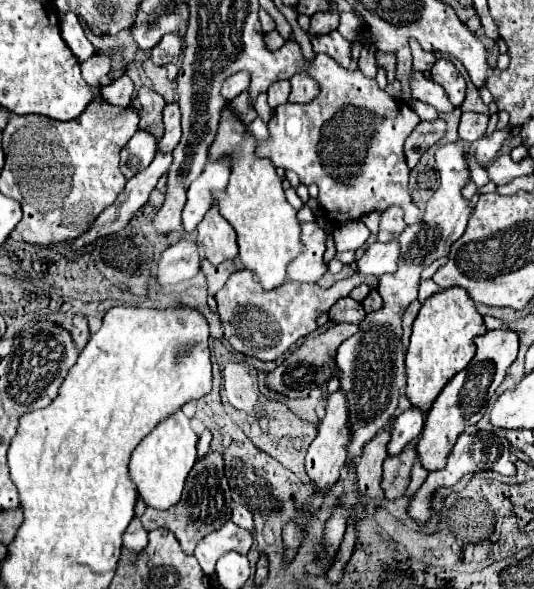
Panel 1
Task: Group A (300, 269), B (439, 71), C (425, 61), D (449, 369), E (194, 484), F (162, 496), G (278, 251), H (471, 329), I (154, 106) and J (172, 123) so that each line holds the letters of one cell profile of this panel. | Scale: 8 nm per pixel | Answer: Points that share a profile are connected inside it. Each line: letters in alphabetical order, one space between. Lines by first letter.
A
B
C
D H
E
F
G
I
J

